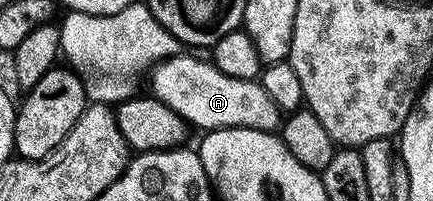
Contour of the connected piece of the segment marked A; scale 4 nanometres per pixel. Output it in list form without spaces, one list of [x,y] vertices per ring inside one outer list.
[[[179,54],[161,60],[151,69],[151,95],[160,100],[170,110],[174,110],[193,129],[213,132],[219,128],[249,128],[275,133],[282,124],[279,106],[266,94],[259,79],[230,78],[222,74],[211,59],[199,60],[199,55]]]

